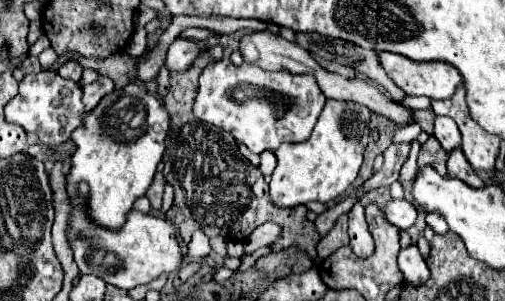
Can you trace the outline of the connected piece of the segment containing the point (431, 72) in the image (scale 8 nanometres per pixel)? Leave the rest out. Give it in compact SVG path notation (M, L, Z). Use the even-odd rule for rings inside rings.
M380 53L382 67L406 95L426 95L430 99L448 99L460 87L462 75L444 61L412 61L396 53Z

